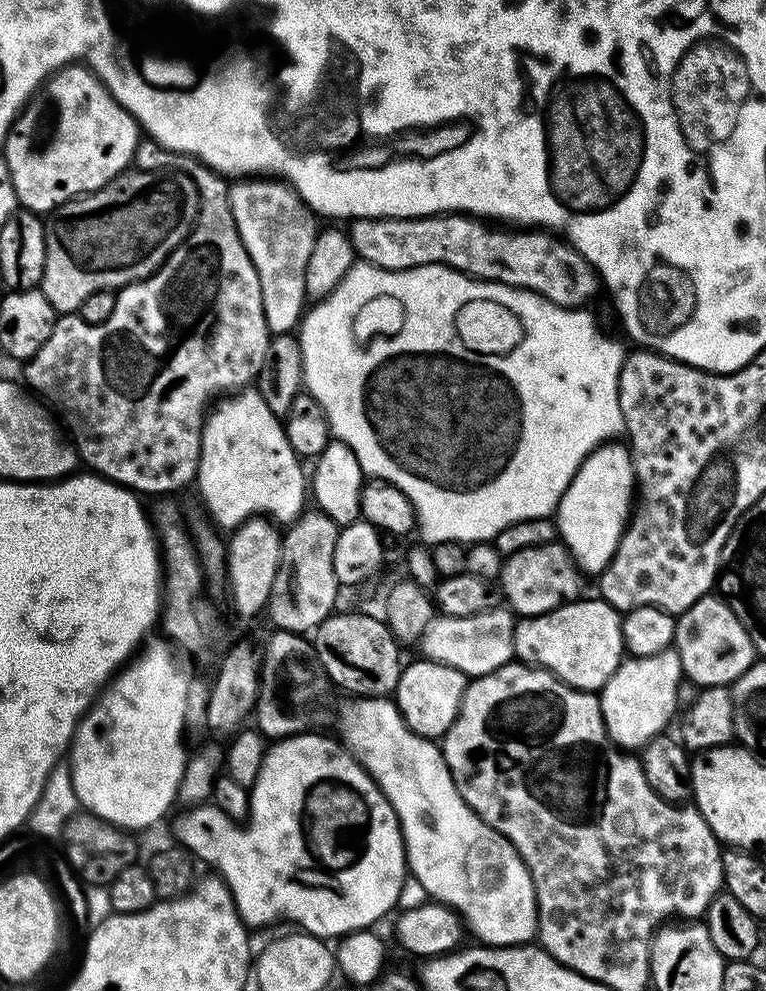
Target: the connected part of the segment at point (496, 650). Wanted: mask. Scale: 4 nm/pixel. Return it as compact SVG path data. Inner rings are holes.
M504 606L488 608L482 614L474 614L473 616L446 616L440 614L430 622L424 635L419 640L418 648L424 651L421 652L423 659L433 660L446 666L454 666L454 670L458 670L463 676L469 678L485 676L513 659L512 643L514 642L516 622L517 617Z

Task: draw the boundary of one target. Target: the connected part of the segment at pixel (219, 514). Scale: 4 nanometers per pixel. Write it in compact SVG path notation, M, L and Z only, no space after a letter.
M252 386L225 395L217 404L220 405L207 413L199 429L200 464L198 460L194 468L194 484L200 487L203 511L220 530L235 530L252 517L265 517L280 526L291 524L306 508L306 468L300 465L303 464L301 457L296 455L284 434L281 417L273 414L270 406L266 406L266 398Z

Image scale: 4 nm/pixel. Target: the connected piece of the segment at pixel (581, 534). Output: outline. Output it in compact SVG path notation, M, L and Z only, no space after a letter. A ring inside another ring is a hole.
M620 442L602 444L580 463L580 468L564 491L560 507L554 516L558 525L559 539L567 545L573 560L585 573L599 574L608 567L616 547L624 537L624 529L630 523L636 471L632 468L631 451L621 444Z

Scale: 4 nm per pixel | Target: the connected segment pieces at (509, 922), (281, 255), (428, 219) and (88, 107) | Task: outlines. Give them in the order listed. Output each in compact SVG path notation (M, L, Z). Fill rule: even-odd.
M348 698L340 708L340 732L343 743L349 752L364 748L370 756L366 756L361 766L372 775L372 780L382 790L382 794L396 811L400 823L400 833L404 835L404 854L406 868L418 883L424 887L425 897L435 903L444 904L456 909L463 919L467 931L477 936L479 943L491 946L496 950L516 948L527 940L535 941L538 936L536 927L536 895L534 882L530 878L530 870L522 862L518 850L498 830L494 830L462 798L454 778L444 761L441 745L435 739L419 736L402 718L399 708L388 698ZM364 720L376 722L378 736L370 740L370 744L356 744L360 736L358 724Z
M274 178L235 181L229 187L228 200L239 236L258 272L269 331L275 335L292 332L306 306L306 263L320 231L315 212L290 184Z
M441 214L438 216L419 216L418 218L362 218L355 219L347 225L346 231L352 249L356 251L357 257L363 263L373 264L379 268L386 270L394 270L401 272L407 268L417 268L418 266L426 266L427 264L444 264L448 268L454 268L457 272L463 272L466 276L471 276L477 280L493 280L496 284L508 284L511 288L524 288L527 292L536 292L540 296L546 297L551 304L557 304L563 308L578 308L583 309L587 300L592 300L596 296L596 291L601 291L602 281L596 275L596 269L593 268L592 263L584 258L584 255L578 251L577 248L572 247L567 240L561 238L559 235L553 234L547 230L512 230L516 232L507 232L507 227L493 226L491 223L485 222L483 219L467 214Z
M83 63L66 64L52 73L33 94L23 112L16 117L12 131L3 141L2 158L8 163L10 178L14 178L16 199L29 212L48 214L68 200L89 192L97 192L113 175L112 160L100 149L100 136L112 132L115 120L129 119L128 111L108 93L108 87Z

